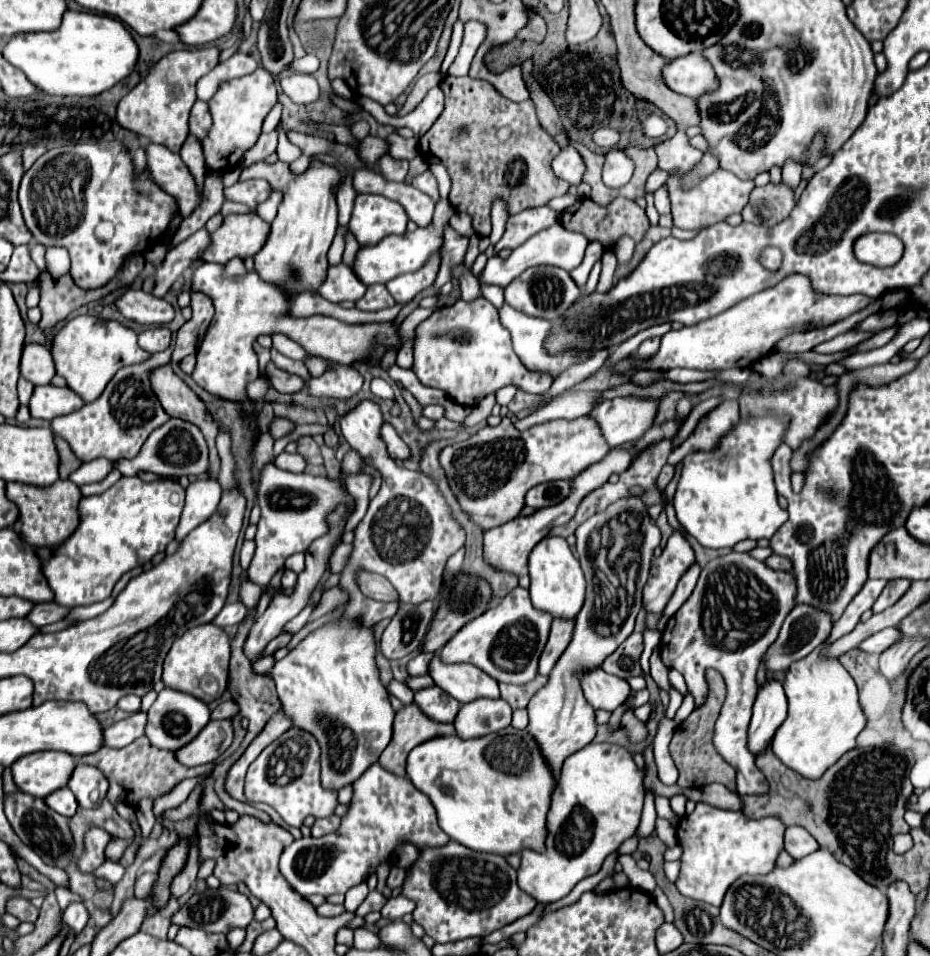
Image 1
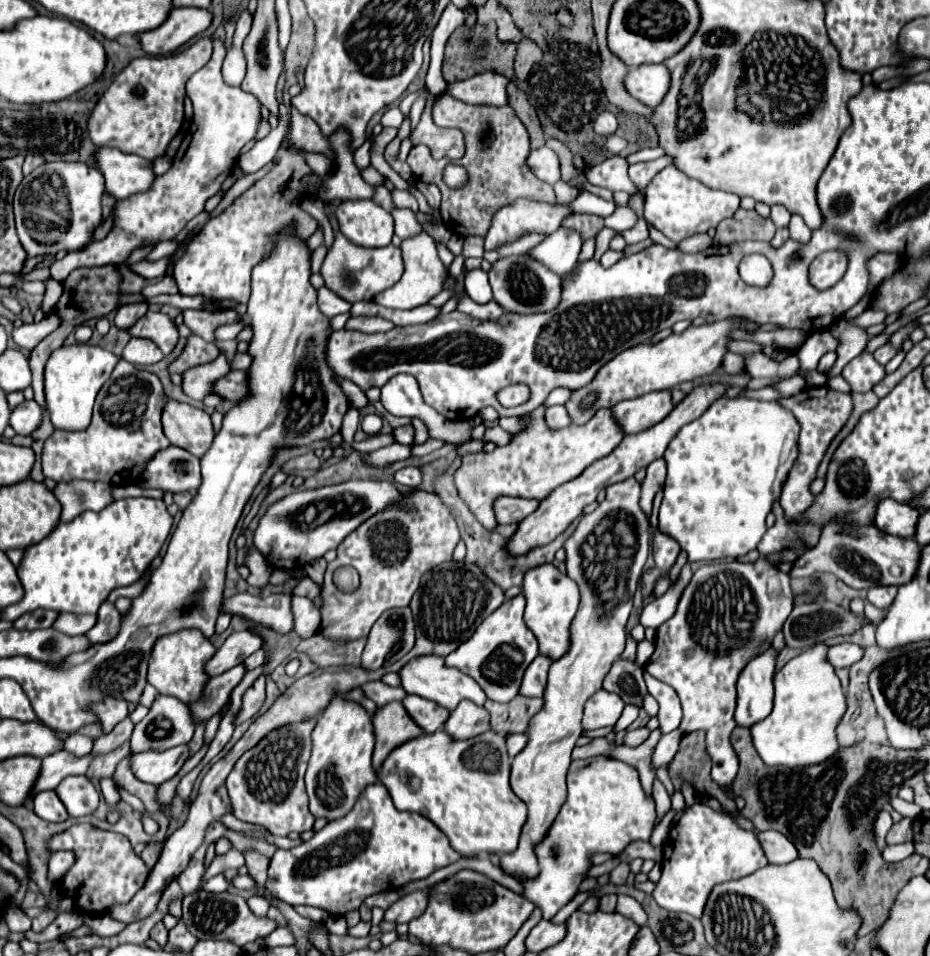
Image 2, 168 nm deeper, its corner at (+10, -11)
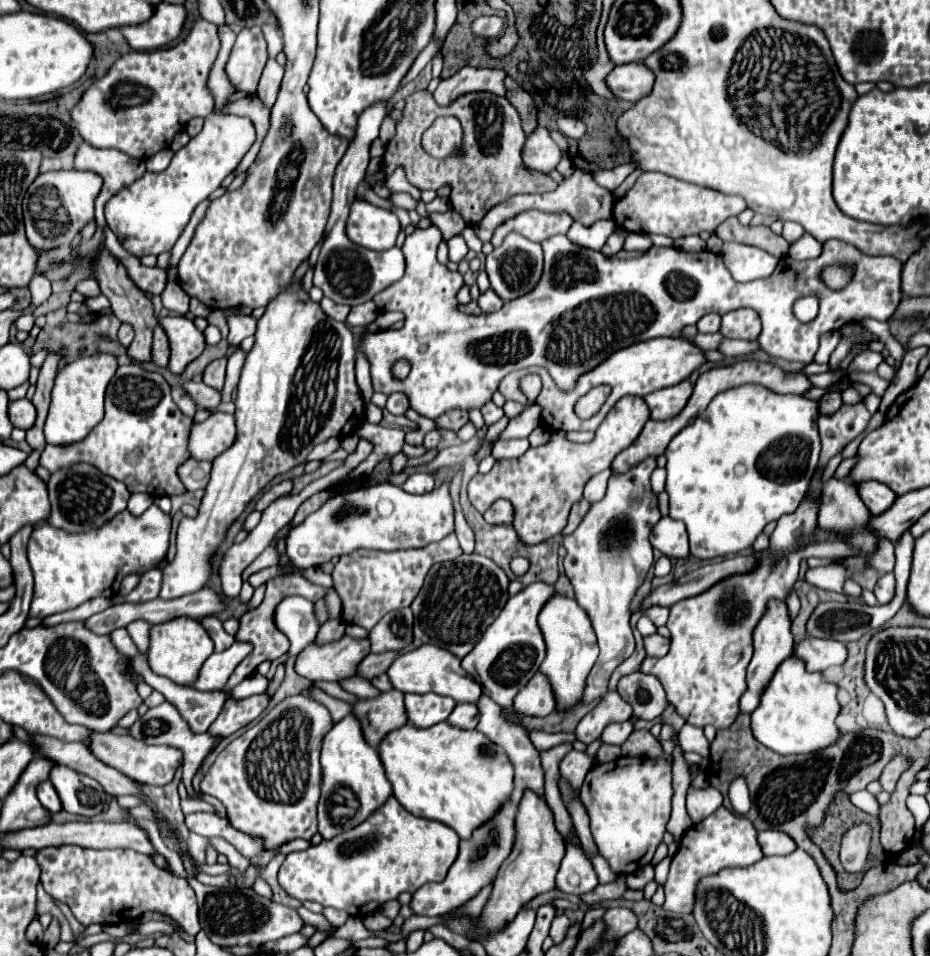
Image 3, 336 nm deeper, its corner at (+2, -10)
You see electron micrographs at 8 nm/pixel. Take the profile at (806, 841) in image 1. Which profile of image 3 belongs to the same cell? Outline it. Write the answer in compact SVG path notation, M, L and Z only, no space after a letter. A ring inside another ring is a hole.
M764 830L764 832L758 832L758 844L764 852L764 856L780 856L780 854L790 854L796 844L786 838L784 834L776 832L776 830Z

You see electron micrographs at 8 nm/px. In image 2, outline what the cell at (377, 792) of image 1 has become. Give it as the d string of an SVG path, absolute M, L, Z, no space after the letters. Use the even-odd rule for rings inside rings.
M376 781L360 793L350 813L330 821L324 829L316 831L316 835L310 841L304 841L302 845L288 851L276 849L274 857L270 859L268 881L264 887L276 899L292 907L312 905L312 907L326 909L334 915L344 915L350 909L358 909L368 895L388 891L388 889L400 889L402 885L414 879L426 879L436 869L456 861L458 861L458 855L452 851L452 847L448 847L448 837L430 819L424 819L424 815L398 811L386 787L380 781Z

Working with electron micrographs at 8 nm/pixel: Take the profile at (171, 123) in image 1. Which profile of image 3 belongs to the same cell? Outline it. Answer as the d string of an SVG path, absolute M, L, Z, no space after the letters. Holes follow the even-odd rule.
M196 20L190 34L174 46L120 56L112 68L86 88L70 118L84 142L96 148L114 148L132 158L146 160L170 146L172 138L194 118L214 110L208 74L220 50L218 30L206 20Z

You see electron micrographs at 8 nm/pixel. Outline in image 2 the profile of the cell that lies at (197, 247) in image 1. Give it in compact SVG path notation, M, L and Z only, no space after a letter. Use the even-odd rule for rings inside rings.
M128 303L118 307L116 317L114 317L114 325L120 329L128 329L132 323L136 323L136 319L140 319L144 313L148 311L148 303Z

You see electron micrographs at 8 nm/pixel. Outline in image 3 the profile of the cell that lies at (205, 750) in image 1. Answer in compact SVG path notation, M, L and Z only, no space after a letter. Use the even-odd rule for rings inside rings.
M92 732L88 750L100 762L128 774L136 782L152 784L152 786L168 784L174 778L174 774L176 774L176 770L178 770L178 766L182 762L182 754L174 746L148 746L148 744L136 740L136 738L118 736L118 734L112 734L112 732Z

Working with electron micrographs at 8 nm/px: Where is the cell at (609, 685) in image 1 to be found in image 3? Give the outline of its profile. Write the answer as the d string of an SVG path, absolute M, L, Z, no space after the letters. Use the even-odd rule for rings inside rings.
M608 692L604 700L590 712L586 714L578 728L576 728L576 740L582 744L592 744L594 740L600 738L602 730L610 722L624 722L632 716L632 708L620 698L618 692Z

